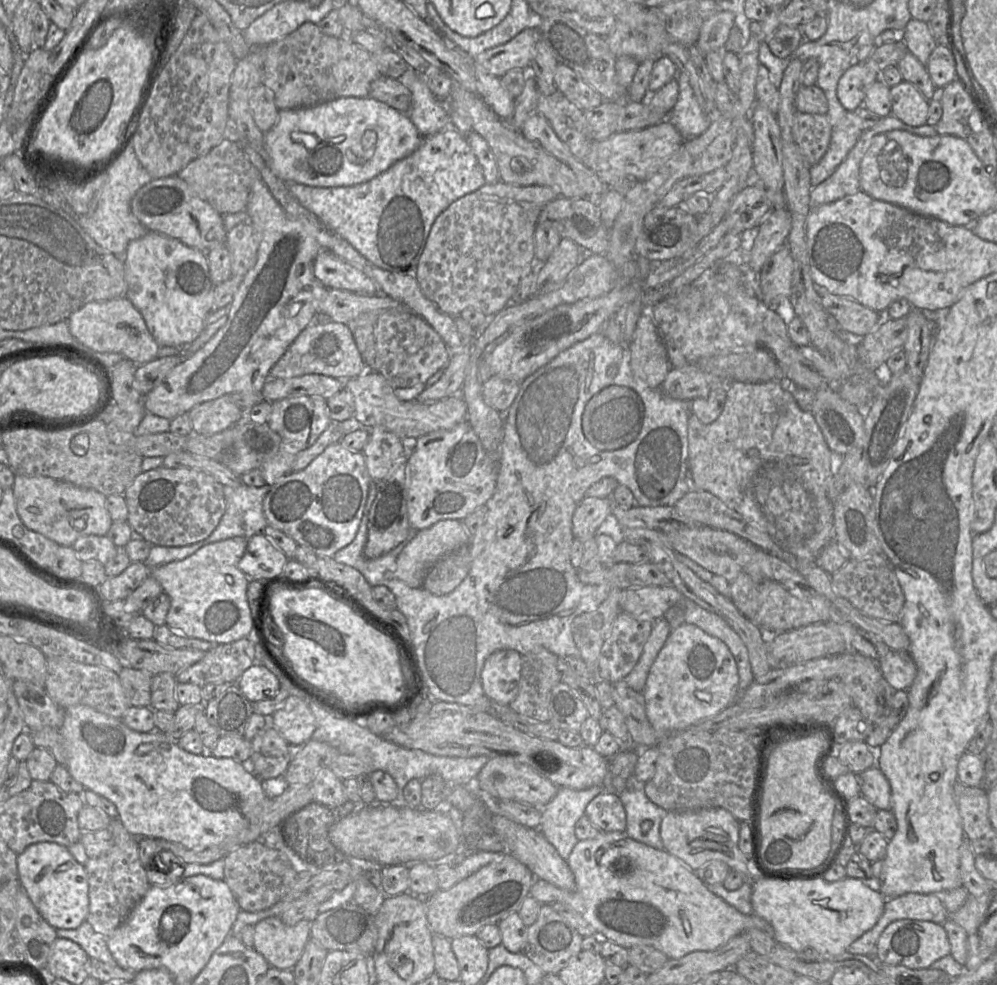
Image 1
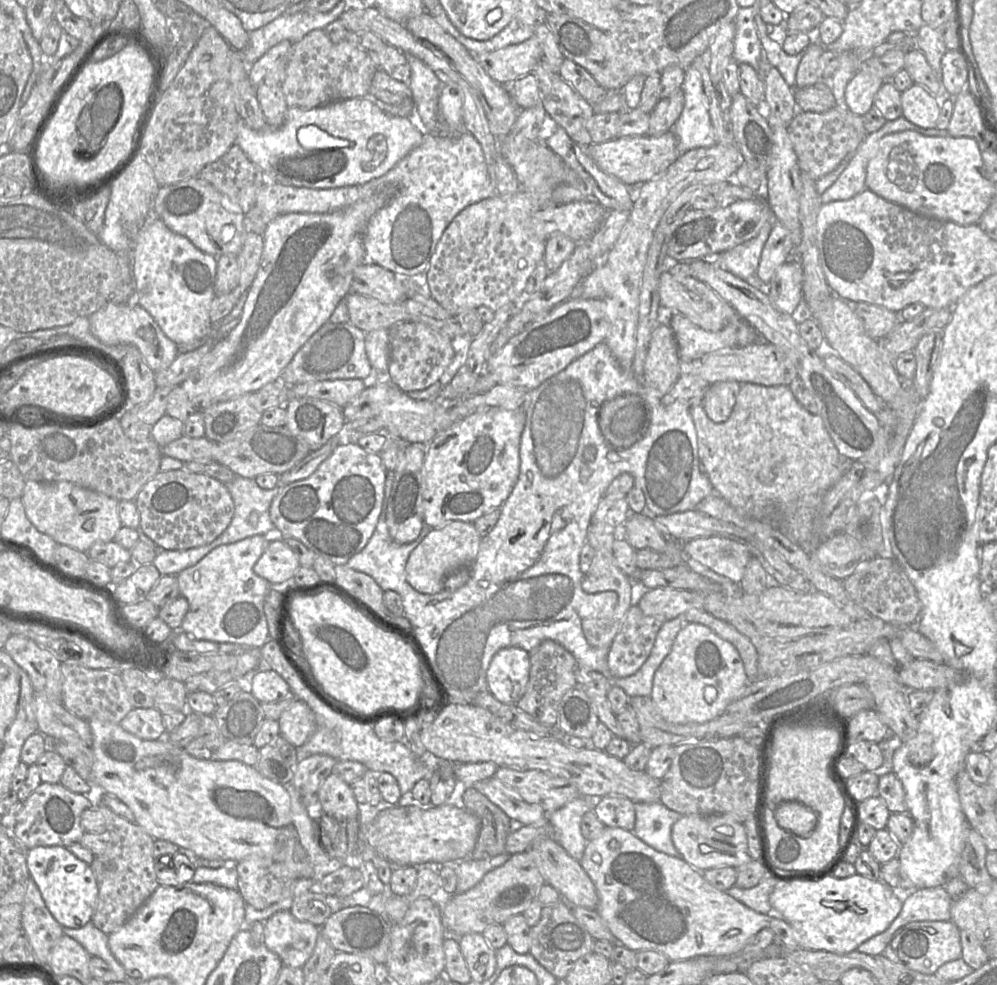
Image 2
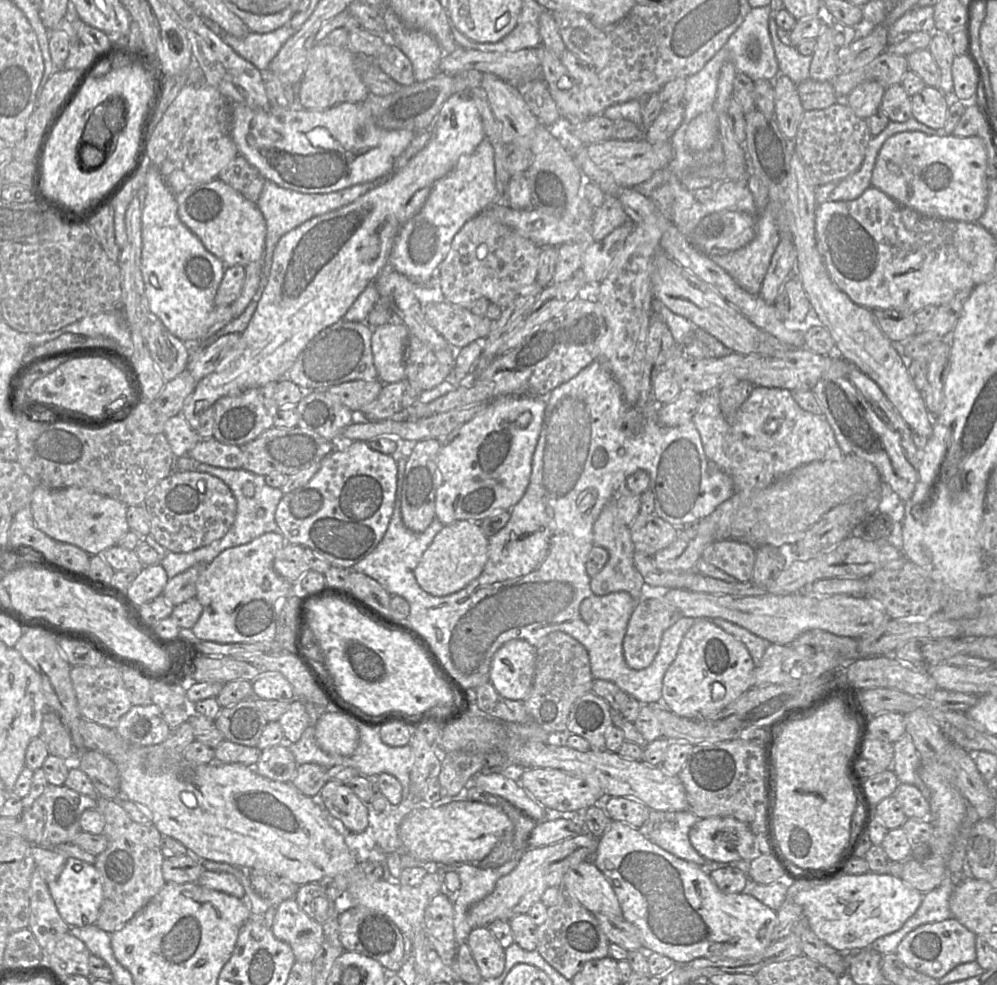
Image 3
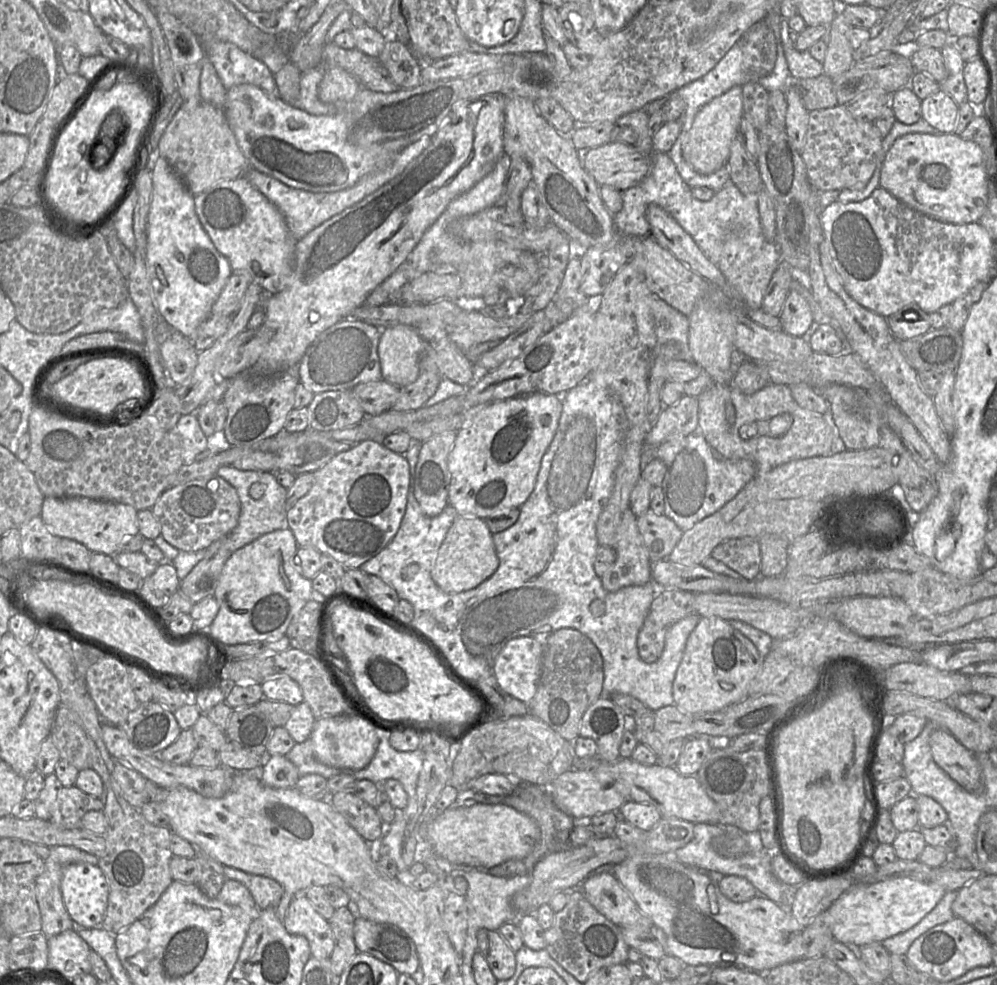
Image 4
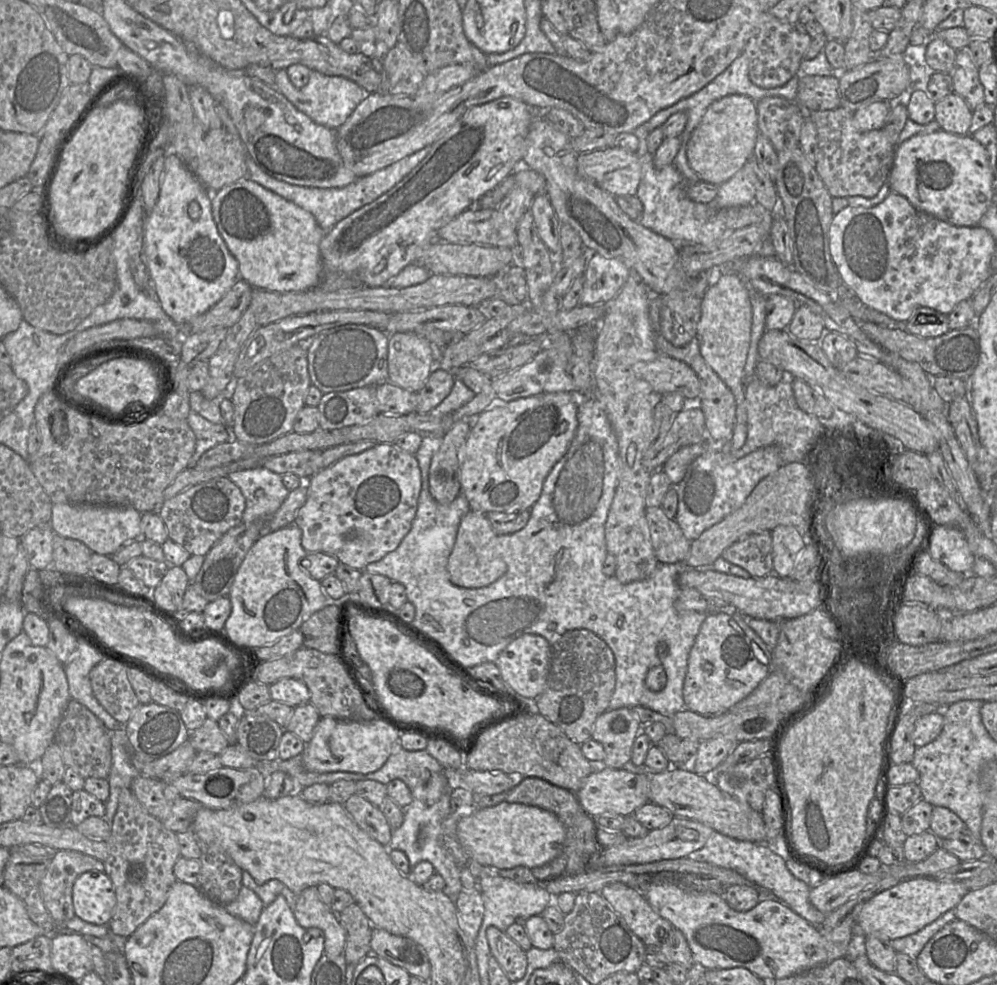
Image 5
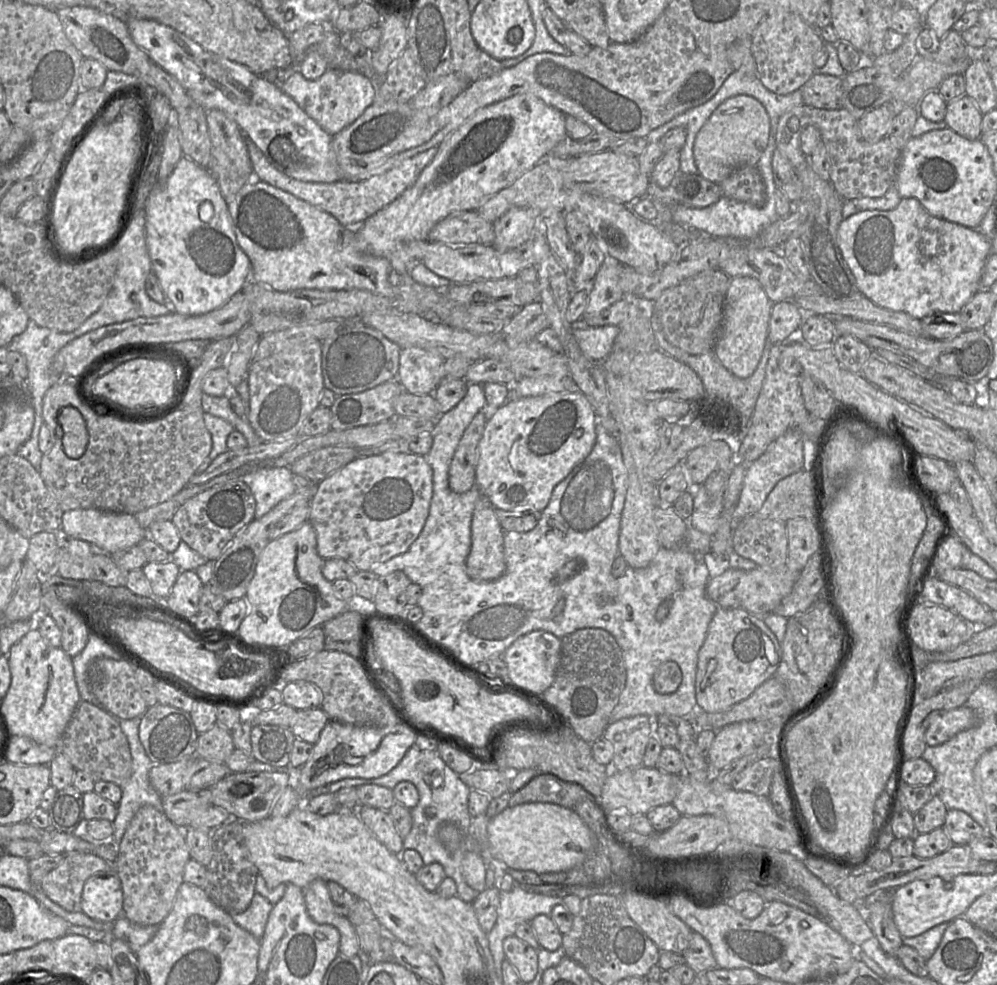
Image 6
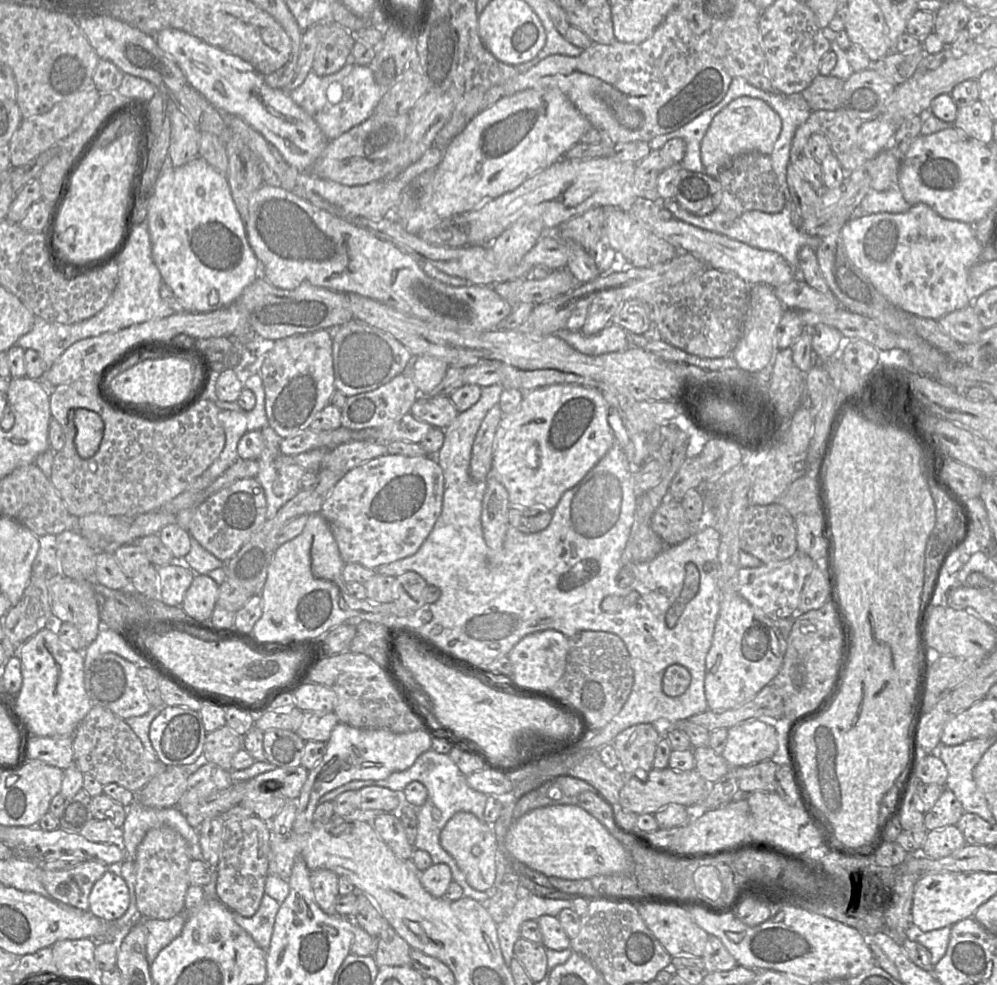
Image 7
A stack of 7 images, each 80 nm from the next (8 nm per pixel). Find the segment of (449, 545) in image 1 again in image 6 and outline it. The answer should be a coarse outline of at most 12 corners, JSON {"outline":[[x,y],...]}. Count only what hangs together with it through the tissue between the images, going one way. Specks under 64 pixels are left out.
{"outline":[[480,495],[465,562],[474,581],[506,570],[504,531]]}

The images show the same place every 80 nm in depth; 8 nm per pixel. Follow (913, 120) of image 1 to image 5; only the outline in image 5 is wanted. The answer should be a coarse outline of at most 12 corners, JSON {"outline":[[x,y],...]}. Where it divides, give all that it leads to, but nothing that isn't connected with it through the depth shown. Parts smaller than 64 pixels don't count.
{"outline":[[958,94],[935,103],[942,130],[970,133],[973,109]]}

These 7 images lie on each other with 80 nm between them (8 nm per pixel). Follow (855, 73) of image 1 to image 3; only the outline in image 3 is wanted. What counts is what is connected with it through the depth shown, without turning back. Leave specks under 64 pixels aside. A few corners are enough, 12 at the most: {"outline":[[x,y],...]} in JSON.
{"outline":[[857,85],[846,97],[853,114],[867,119],[880,109],[885,87]]}

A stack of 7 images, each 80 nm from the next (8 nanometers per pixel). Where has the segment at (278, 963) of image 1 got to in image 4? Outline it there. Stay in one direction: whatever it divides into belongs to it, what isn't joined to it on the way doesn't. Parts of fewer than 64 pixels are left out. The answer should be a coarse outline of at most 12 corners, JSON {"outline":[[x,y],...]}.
{"outline":[[303,894],[283,919],[289,934],[307,938],[311,957],[329,959],[334,937]]}

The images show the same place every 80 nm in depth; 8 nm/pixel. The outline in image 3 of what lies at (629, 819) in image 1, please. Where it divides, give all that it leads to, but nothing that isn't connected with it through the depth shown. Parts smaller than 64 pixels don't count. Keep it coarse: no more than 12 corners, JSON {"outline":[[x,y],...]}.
{"outline":[[650,811],[639,831],[671,855],[708,874],[750,861],[711,862],[689,841],[700,818],[689,811]]}

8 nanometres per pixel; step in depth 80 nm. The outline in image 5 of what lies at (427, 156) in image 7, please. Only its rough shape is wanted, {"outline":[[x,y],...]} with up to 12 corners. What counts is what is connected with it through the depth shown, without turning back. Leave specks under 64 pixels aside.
{"outline":[[430,146],[341,188],[310,188],[263,172],[247,179],[310,212],[325,231],[386,193]]}

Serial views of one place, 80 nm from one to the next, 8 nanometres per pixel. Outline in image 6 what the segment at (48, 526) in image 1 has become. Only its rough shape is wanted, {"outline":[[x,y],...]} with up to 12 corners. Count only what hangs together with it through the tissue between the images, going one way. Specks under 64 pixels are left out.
{"outline":[[65,511],[61,529],[109,555],[147,536],[136,515]]}

